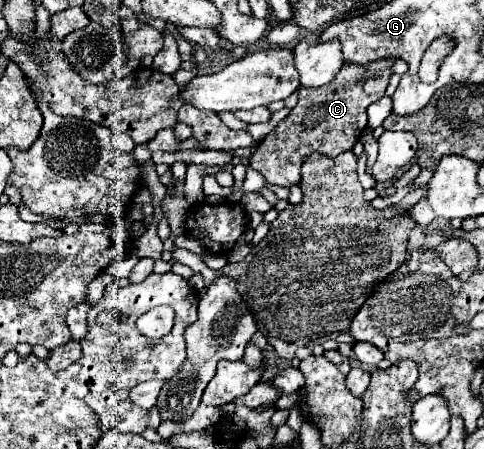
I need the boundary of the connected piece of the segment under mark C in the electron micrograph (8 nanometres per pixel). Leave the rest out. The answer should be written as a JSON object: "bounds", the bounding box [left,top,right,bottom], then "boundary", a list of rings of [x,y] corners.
{"bounds":[250,59,396,187],"boundary":[[[396,59],[374,61],[374,65],[342,65],[340,73],[330,85],[298,91],[298,105],[270,131],[258,145],[256,153],[250,157],[252,169],[262,173],[266,183],[278,187],[292,187],[300,183],[302,159],[318,151],[328,157],[336,157],[344,151],[352,151],[360,133],[366,129],[366,109],[370,103],[384,97],[390,83],[392,65]]]}

